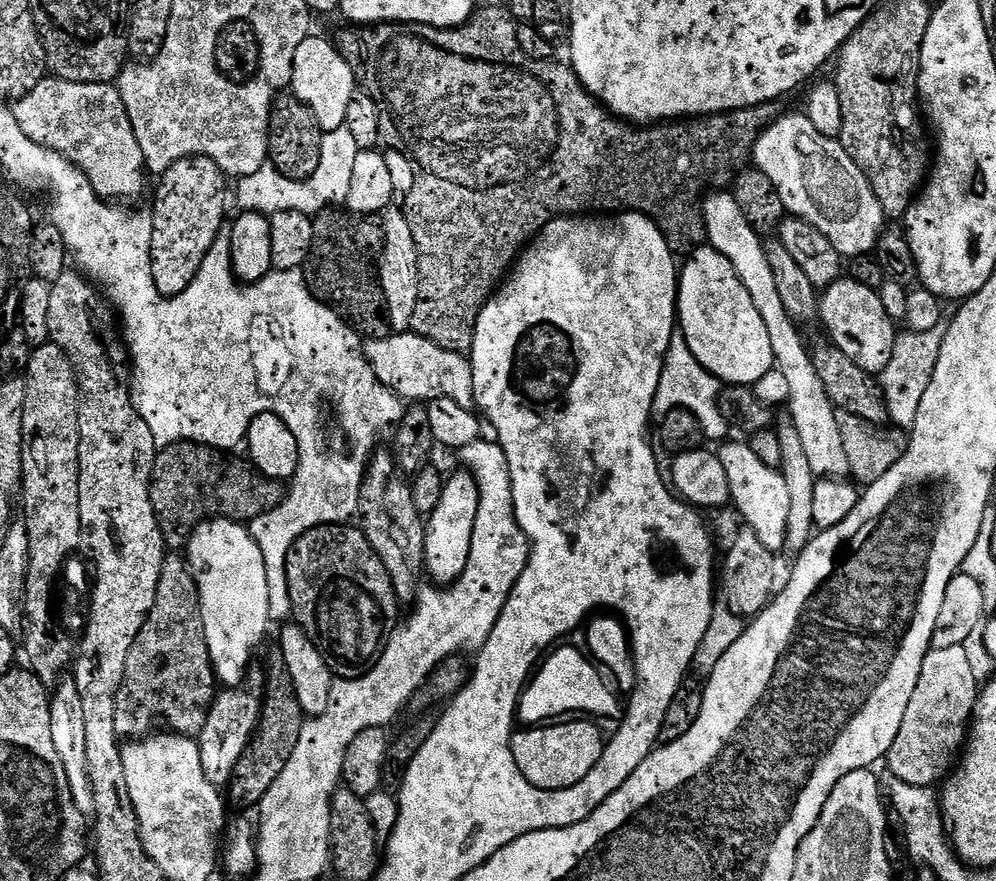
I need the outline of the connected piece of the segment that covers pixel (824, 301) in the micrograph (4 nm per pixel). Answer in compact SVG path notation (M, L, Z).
M851 278L834 281L829 288L823 289L820 296L818 320L821 325L824 323L824 328L828 331L827 339L863 372L879 374L884 371L890 362L892 348L896 345L898 329L890 314L886 314L886 306L882 306L882 298L877 289L862 286L862 282Z

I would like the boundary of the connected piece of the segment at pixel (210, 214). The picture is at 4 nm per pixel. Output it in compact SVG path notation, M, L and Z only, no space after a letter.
M187 156L161 173L159 180L154 204L150 206L151 273L161 294L177 296L191 286L206 254L223 231L228 178L209 156Z

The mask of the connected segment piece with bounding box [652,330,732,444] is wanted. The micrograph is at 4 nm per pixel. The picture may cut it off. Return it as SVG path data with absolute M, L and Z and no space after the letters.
M679 330L672 332L670 346L664 356L662 374L659 376L658 390L655 391L652 403L653 415L659 418L672 409L684 408L698 418L707 441L712 440L714 444L725 441L729 437L732 427L724 420L724 416L719 410L717 400L721 389L722 382L706 371L694 358L683 334Z

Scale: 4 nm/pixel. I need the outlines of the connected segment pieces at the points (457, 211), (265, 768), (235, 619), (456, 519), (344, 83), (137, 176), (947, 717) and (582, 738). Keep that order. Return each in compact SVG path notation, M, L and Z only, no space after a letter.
M396 22L396 34L380 48L380 54L384 56L380 60L378 76L371 85L378 93L383 107L396 119L396 132L404 139L403 147L407 155L416 165L416 177L414 186L403 197L402 207L406 218L410 222L410 231L414 234L414 242L418 246L418 306L414 306L414 318L412 319L411 331L424 336L427 340L433 340L438 346L446 350L454 350L465 354L471 353L472 335L476 332L478 314L484 309L484 303L488 297L496 291L498 285L505 279L506 273L511 269L514 261L524 251L526 245L533 236L538 235L550 221L557 216L578 216L581 214L619 214L621 212L640 212L653 220L660 228L660 233L666 238L673 253L691 253L692 249L701 247L705 243L704 209L702 201L709 191L708 183L712 180L712 188L724 190L736 179L736 173L741 171L752 160L752 148L756 145L756 139L760 133L768 128L782 115L781 105L776 102L765 102L753 108L737 108L729 113L716 112L712 116L684 119L677 118L671 122L657 122L651 126L633 127L621 117L609 114L603 103L597 100L593 93L589 92L580 77L572 71L567 63L544 62L544 88L550 92L552 100L544 100L544 108L552 108L546 114L538 114L538 104L534 98L528 98L528 94L522 94L522 106L512 106L512 100L494 100L494 96L486 96L486 104L476 106L458 106L456 104L456 92L446 92L452 88L450 78L440 78L436 74L436 50L438 42L445 42L446 36L441 29L431 28L427 22Z
M279 642L269 643L268 648L268 681L262 691L260 720L256 723L256 731L248 749L233 771L230 791L232 800L244 808L255 809L264 796L274 786L278 774L292 760L294 746L298 746L298 734L302 734L302 726L306 719L302 706L298 702L298 694L294 694L294 682L290 678L290 670L286 670L286 662Z
M213 518L197 526L188 537L186 559L200 591L206 646L216 679L224 686L243 685L248 663L251 662L256 647L265 643L264 635L270 627L270 586L266 582L266 562L262 562L262 550L258 550L258 542L254 542L249 529L243 523Z
M471 474L448 476L444 482L444 493L438 501L435 513L426 520L426 568L430 573L436 572L440 582L455 582L460 573L466 570L468 561L468 541L474 532L476 517L476 480Z
M309 34L302 46L298 46L298 54L294 54L290 92L313 112L320 127L327 133L344 126L350 98L358 91L358 77L344 61L335 43L331 39L323 40L316 35Z
M45 78L30 94L15 101L11 109L27 138L76 164L101 199L130 200L143 192L147 178L145 156L134 137L117 85Z
M950 646L950 650L929 648L922 662L922 674L918 674L918 686L914 686L914 698L910 698L910 706L906 706L906 718L902 718L902 730L898 730L898 738L894 738L894 746L890 746L886 757L886 765L893 772L891 775L919 788L939 785L949 775L954 761L961 755L977 695L978 681L970 670L964 647Z
M573 718L566 723L522 728L515 731L511 740L511 753L519 772L539 789L566 789L586 778L604 753L606 743L601 728L588 718Z

